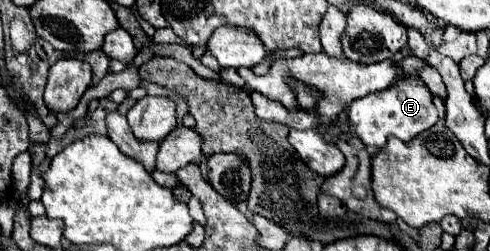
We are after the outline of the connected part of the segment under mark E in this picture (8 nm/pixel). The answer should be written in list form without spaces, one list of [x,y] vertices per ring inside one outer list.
[[[414,55],[410,57],[400,57],[396,61],[396,71],[400,71],[398,79],[384,91],[366,95],[364,99],[356,99],[348,105],[348,117],[354,133],[362,139],[362,143],[370,149],[380,149],[384,147],[386,139],[390,135],[410,141],[418,133],[430,129],[438,121],[438,109],[432,101],[432,93],[424,79],[420,77],[420,71],[426,67],[424,59],[418,59]]]

